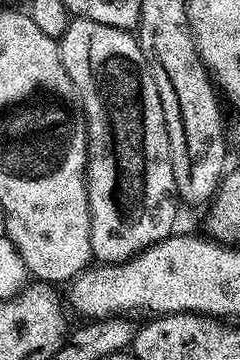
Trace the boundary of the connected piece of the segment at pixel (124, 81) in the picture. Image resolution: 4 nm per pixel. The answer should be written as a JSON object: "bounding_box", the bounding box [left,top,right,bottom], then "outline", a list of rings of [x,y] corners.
{"bounding_box":[60,18,180,264],"outline":[[[74,18],[60,38],[60,47],[64,68],[75,83],[86,115],[89,161],[85,173],[90,198],[93,259],[102,264],[118,264],[165,240],[175,231],[174,223],[178,220],[180,201],[176,195],[176,178],[172,174],[172,150],[160,90],[148,58],[144,58],[144,50],[140,50],[137,35],[125,28]]]}

